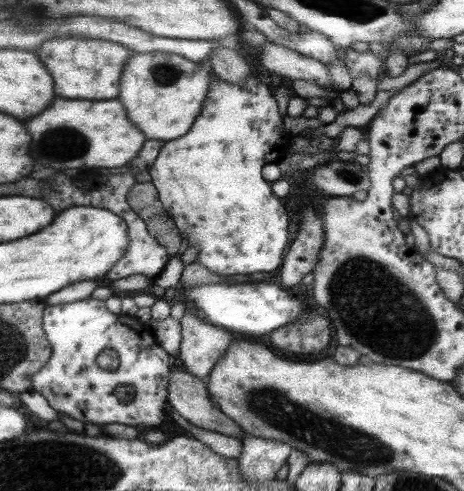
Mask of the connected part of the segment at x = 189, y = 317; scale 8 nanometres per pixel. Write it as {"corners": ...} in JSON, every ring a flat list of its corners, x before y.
{"corners":[[189,312,185,313,180,323,182,341,179,358,189,374,206,381,236,335,208,322,205,324]]}

